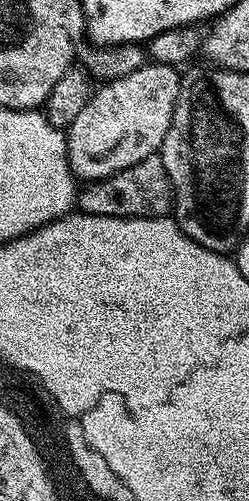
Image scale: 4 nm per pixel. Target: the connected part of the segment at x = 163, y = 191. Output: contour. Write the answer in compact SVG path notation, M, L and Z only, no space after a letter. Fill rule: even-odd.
M159 154L142 158L126 170L118 170L105 180L85 183L78 192L79 211L91 216L117 216L118 218L158 218L168 216L173 211L172 183L162 166Z

